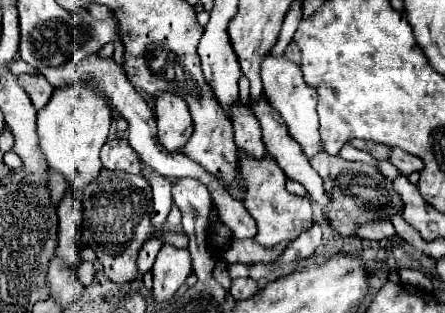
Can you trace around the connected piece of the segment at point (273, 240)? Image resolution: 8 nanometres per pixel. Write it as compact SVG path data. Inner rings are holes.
M239 150L239 176L245 186L245 196L241 202L257 222L259 232L257 232L255 240L259 244L275 246L283 240L295 240L303 230L307 230L307 226L311 226L311 222L313 222L311 202L307 198L289 194L285 190L287 176L281 170L281 166L275 162L275 158L271 158L271 156L253 158L245 150Z

